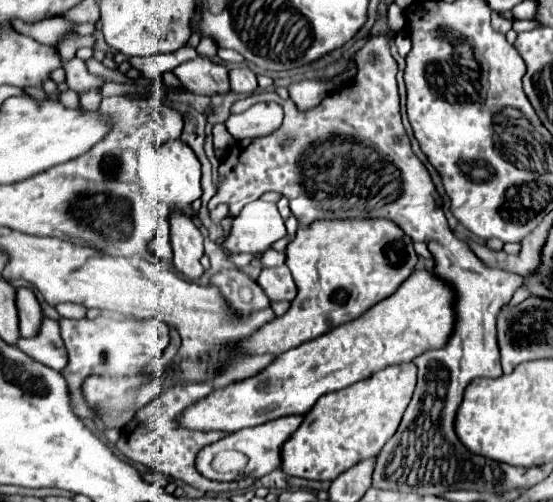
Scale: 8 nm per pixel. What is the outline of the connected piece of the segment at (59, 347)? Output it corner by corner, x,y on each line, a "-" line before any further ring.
43,318
39,332
31,338
21,338
17,342
17,346
31,356
33,360
53,368
53,370
61,370
67,364
67,352
63,348
63,340
59,336
59,324
51,318

